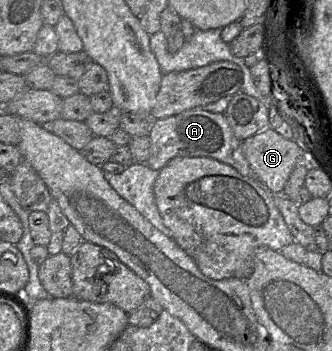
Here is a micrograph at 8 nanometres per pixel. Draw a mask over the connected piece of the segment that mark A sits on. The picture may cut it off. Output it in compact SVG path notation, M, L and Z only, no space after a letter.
M196 107L167 118L153 120L148 137L150 157L146 164L153 170L159 171L176 157L207 157L232 166L245 177L255 178L255 173L242 152L242 141L235 136L223 113L213 113L203 107Z

